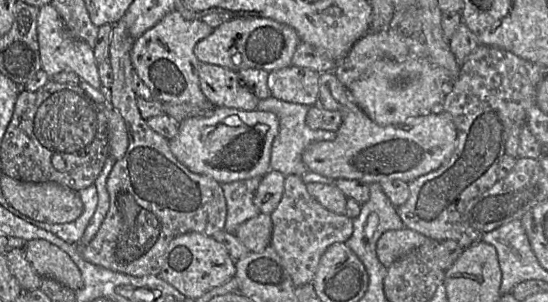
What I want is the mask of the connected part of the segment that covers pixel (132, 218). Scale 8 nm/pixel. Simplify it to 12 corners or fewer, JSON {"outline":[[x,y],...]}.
{"outline":[[112,27],[108,106],[129,145],[89,263],[158,276],[169,243],[224,230],[222,184],[147,124],[134,40]]}

